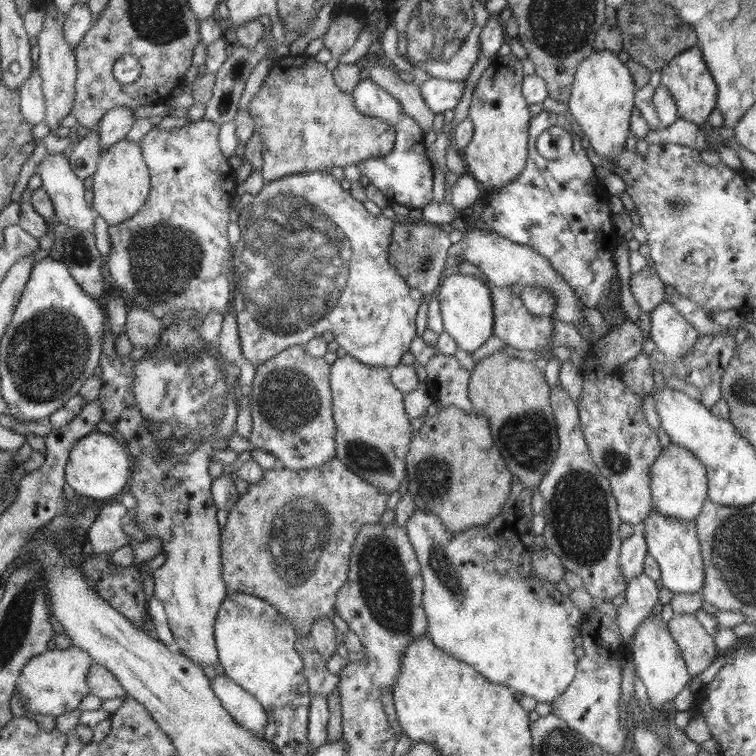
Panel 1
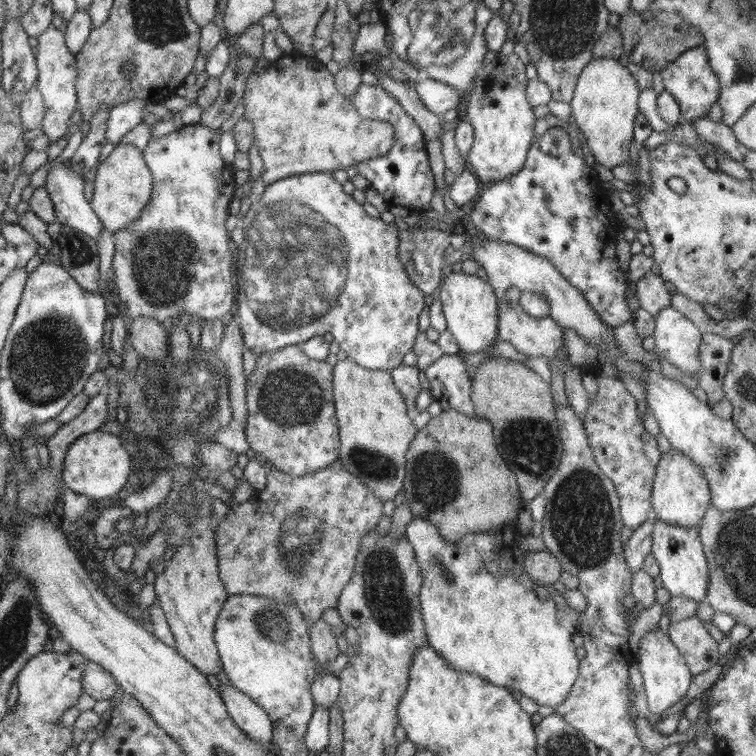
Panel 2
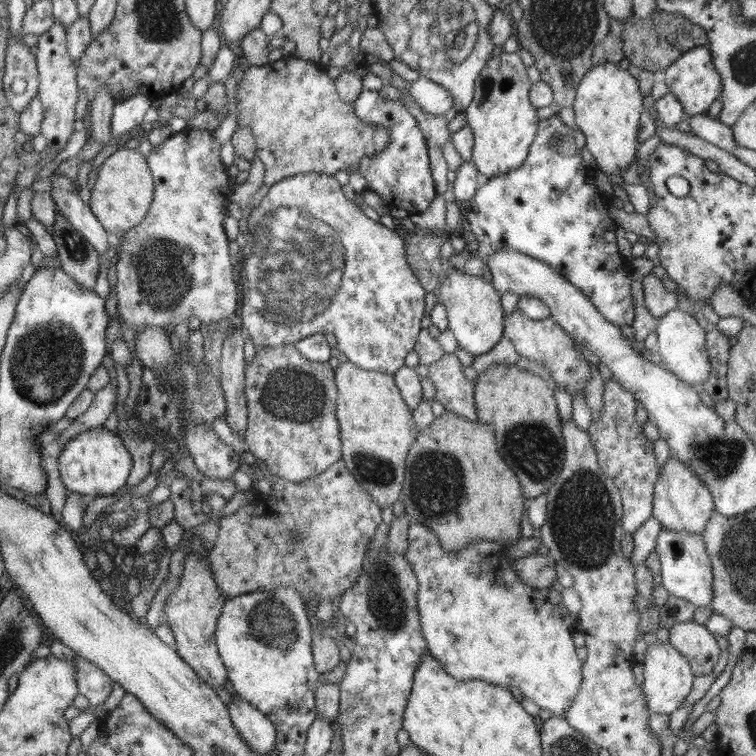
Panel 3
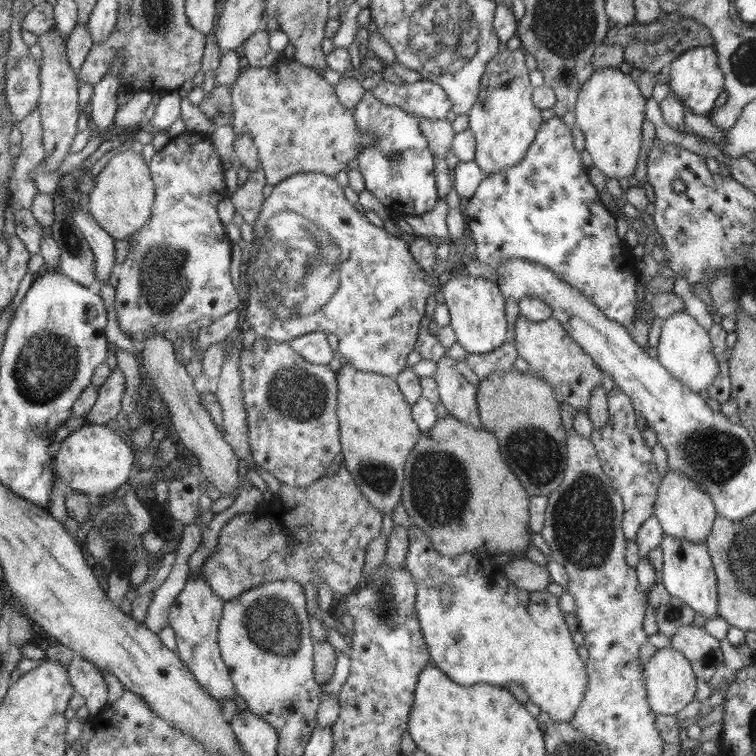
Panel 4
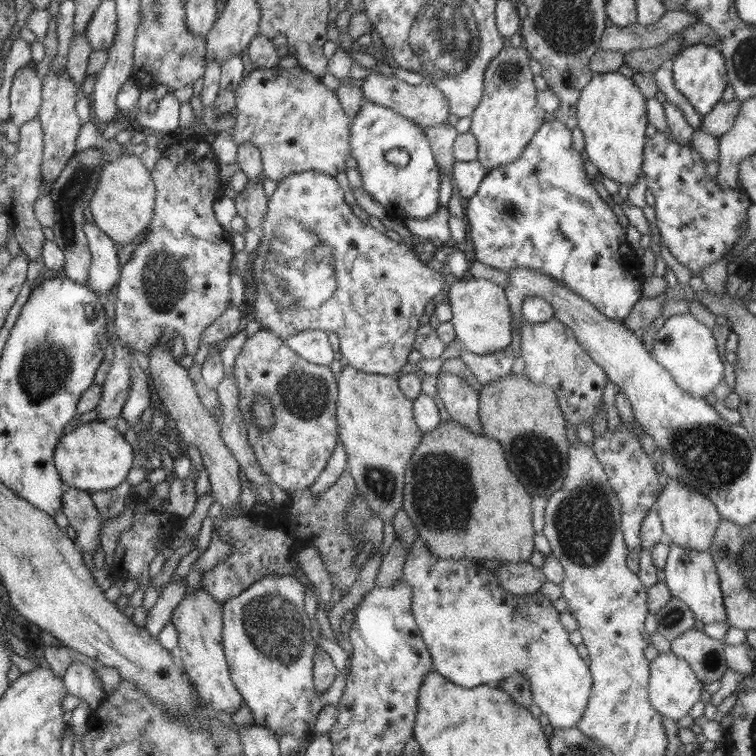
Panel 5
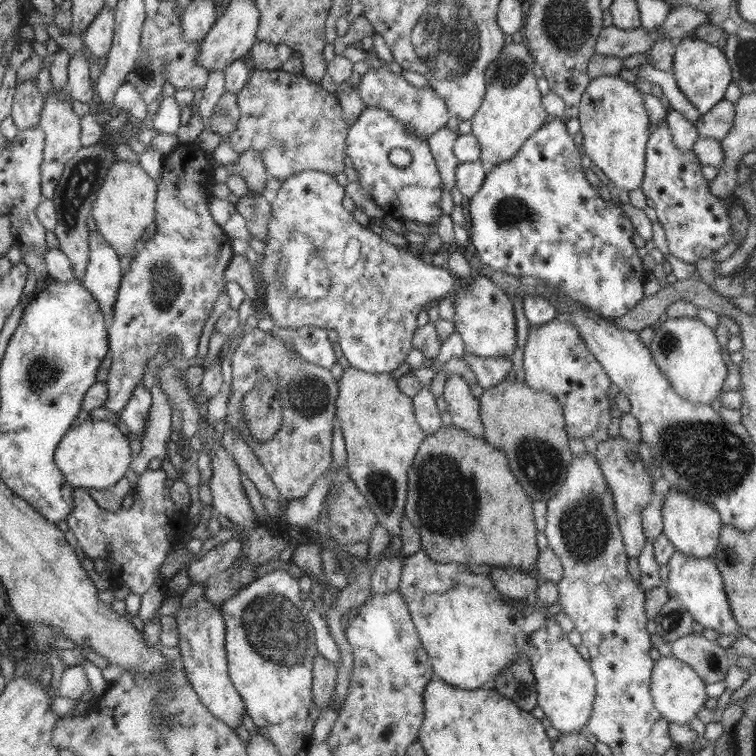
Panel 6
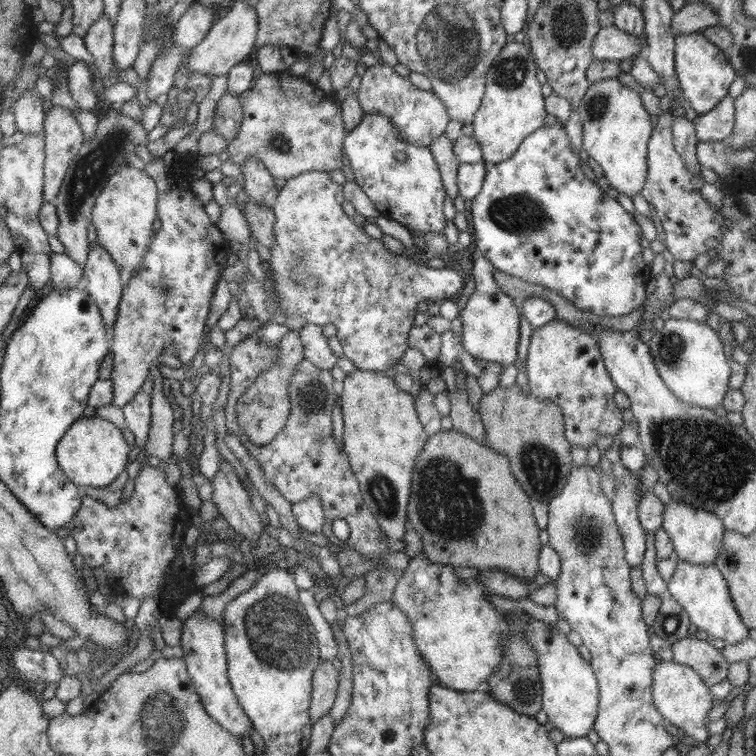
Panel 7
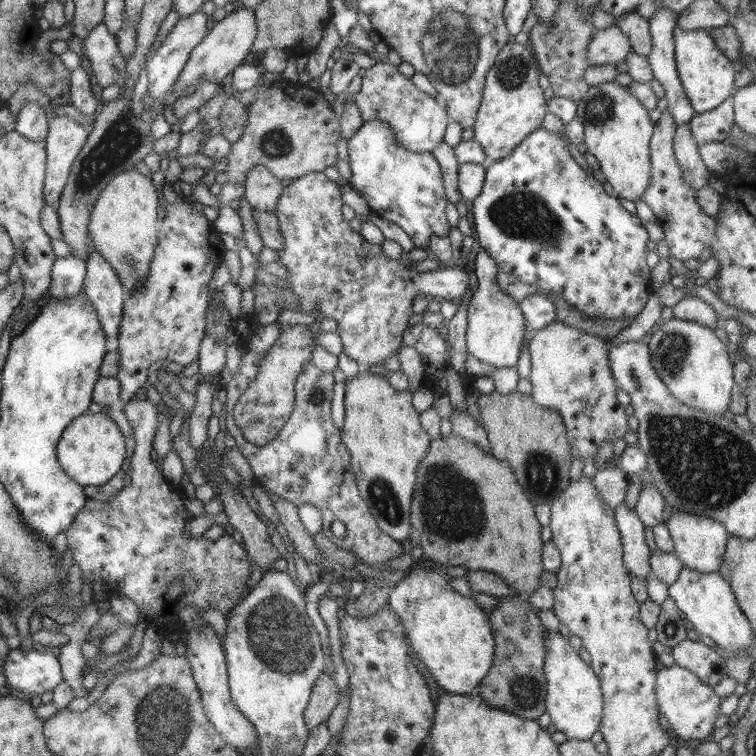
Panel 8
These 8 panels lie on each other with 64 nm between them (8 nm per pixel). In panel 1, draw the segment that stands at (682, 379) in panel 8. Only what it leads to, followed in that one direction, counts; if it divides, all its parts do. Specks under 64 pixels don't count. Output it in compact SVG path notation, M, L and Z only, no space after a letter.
M664 300L662 304L658 304L654 308L654 312L649 314L650 336L648 337L656 344L656 353L661 356L662 360L667 362L681 361L687 355L687 352L691 351L699 332L667 300Z

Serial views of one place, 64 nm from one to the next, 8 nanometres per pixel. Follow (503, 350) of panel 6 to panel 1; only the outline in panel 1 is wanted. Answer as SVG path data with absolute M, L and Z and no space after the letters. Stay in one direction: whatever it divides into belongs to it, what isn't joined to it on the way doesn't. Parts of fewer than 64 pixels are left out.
M454 273L442 280L435 297L440 304L443 331L456 341L459 349L474 353L493 335L494 305L486 281L472 275Z

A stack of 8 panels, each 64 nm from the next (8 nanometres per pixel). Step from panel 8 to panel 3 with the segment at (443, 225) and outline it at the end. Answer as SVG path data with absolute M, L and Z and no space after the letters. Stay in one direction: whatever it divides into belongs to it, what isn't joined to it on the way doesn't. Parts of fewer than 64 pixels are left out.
M362 89L352 105L360 120L386 127L391 136L384 150L365 156L359 162L358 173L364 176L369 190L376 192L389 209L404 209L409 215L425 212L437 193L429 161L429 147L417 120L404 104L385 99L380 91Z

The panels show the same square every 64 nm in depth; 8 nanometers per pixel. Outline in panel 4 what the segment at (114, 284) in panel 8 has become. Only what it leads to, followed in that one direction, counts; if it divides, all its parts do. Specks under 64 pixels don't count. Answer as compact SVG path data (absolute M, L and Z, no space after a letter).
M81 207L76 208L72 212L72 219L74 219L76 227L80 228L82 237L84 237L90 250L92 250L97 278L95 288L100 282L111 284L108 282L108 279L112 271L117 272L118 266L114 264L116 252L115 240L102 230L102 227L94 221L94 218Z

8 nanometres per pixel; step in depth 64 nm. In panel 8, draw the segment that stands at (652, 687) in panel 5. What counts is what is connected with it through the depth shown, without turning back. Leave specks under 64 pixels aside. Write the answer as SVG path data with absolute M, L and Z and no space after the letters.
M678 665L664 666L658 671L656 678L656 701L659 713L662 713L672 728L675 742L709 739L714 732L714 724L719 718L720 697L714 693L714 688L704 684L692 671Z

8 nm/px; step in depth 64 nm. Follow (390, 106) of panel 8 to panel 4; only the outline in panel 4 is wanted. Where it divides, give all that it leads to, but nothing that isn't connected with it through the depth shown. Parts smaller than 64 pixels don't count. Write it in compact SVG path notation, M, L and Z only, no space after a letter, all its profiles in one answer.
M430 77L402 85L383 80L370 92L381 103L399 106L418 120L444 120L452 108L448 95Z

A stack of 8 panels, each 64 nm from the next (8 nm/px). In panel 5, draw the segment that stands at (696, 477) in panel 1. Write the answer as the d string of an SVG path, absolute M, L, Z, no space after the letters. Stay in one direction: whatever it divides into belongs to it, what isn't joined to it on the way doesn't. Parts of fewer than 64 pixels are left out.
M668 478L666 485L656 500L657 513L660 517L666 540L682 548L691 548L708 551L715 535L721 514L718 514L716 505L704 495L696 492L681 480Z

